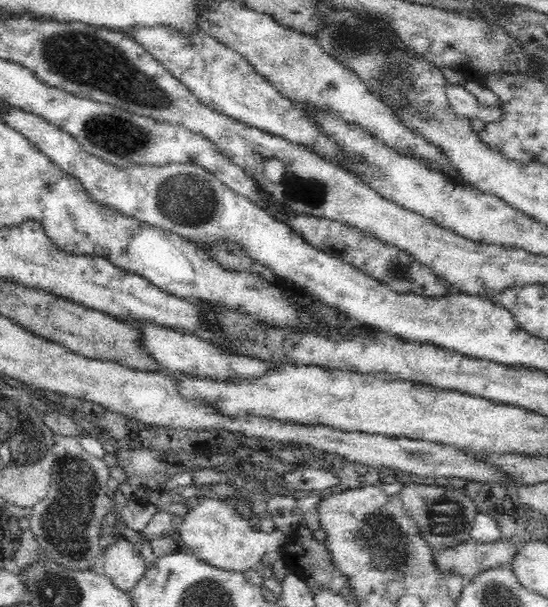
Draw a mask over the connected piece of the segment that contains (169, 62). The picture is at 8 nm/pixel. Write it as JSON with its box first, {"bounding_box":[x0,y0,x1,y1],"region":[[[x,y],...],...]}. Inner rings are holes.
{"bounding_box":[129,26,365,172],"region":[[[166,26],[136,27],[129,37],[144,46],[164,65],[164,68],[167,68],[210,108],[231,116],[249,127],[256,127],[280,136],[288,142],[300,144],[346,171],[351,172],[354,167],[365,161],[365,158],[359,156],[357,152],[343,152],[338,141],[330,137],[328,132],[324,132],[306,110],[295,106],[292,101],[280,95],[264,76],[255,71],[245,56],[222,44],[217,38],[202,33],[184,37],[172,27]]]}

